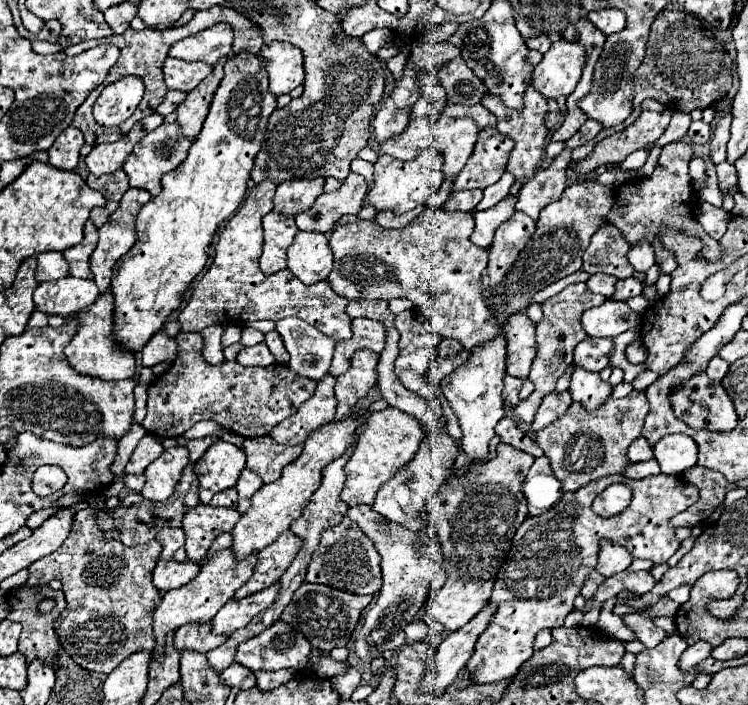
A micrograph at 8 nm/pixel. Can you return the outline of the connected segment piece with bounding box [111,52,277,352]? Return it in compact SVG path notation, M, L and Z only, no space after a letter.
M235 54L225 62L225 78L213 94L209 114L203 122L203 130L195 138L187 152L187 158L161 180L161 194L151 198L137 214L137 242L119 260L117 270L111 278L111 292L115 294L115 338L125 344L131 352L139 352L149 338L163 326L167 316L179 308L181 294L193 282L193 278L203 270L207 262L209 244L215 236L217 226L227 220L243 202L247 192L249 174L253 160L261 150L261 142L267 130L267 120L277 108L275 96L269 92L269 78L259 54Z

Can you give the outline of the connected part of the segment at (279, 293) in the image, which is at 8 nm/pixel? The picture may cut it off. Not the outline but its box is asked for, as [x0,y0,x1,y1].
[177,182,351,342]

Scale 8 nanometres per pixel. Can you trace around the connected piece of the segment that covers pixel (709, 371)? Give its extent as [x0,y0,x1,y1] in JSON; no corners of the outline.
[705,358,729,380]

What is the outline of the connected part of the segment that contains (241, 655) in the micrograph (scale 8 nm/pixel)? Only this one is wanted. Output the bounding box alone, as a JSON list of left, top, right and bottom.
[235,620,311,672]

